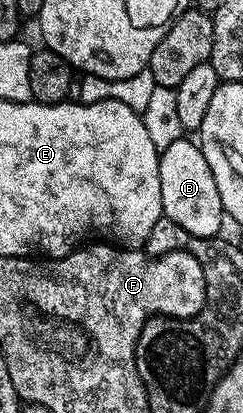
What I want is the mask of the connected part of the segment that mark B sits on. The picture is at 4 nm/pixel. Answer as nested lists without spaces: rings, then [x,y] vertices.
[[[182,137],[161,151],[158,162],[158,188],[161,210],[184,231],[199,238],[217,237],[226,215],[222,208],[218,186],[210,170],[207,153],[190,138]]]

